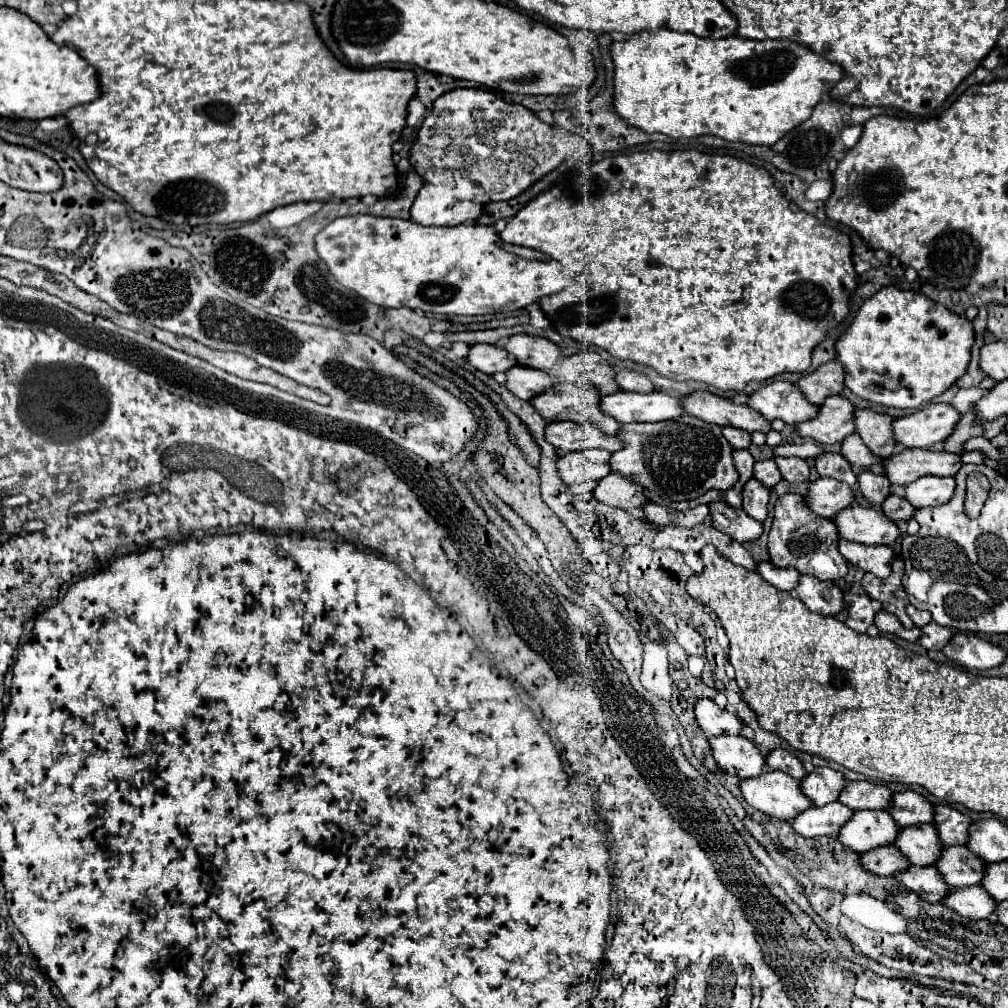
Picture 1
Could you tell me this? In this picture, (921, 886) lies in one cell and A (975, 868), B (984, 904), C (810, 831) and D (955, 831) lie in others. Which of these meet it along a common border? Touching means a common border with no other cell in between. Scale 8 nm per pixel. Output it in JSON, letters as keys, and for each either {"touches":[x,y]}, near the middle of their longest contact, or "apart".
{"A":{"touches":[942,876]},"B":{"touches":[946,895]},"C":"apart","D":"apart"}

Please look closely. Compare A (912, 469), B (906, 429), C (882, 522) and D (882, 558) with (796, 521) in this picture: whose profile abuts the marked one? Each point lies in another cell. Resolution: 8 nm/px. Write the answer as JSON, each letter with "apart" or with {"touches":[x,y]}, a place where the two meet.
{"A":"apart","B":"apart","C":{"touches":[837,527]},"D":{"touches":[841,554]}}

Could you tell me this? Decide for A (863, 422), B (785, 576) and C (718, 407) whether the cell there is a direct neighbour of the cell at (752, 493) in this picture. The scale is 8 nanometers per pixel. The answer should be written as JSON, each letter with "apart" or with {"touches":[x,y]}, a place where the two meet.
{"A":"apart","B":"apart","C":"apart"}

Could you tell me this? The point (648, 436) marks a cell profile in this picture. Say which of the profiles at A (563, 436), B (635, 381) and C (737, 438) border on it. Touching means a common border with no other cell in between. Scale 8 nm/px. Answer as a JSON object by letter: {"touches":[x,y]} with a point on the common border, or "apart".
{"A":{"touches":[622,444]},"B":"apart","C":{"touches":[727,439]}}

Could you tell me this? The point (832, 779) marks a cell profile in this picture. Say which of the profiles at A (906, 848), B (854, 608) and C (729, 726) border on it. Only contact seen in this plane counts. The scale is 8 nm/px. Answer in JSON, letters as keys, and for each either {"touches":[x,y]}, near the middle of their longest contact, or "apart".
{"A":"apart","B":"apart","C":"apart"}

